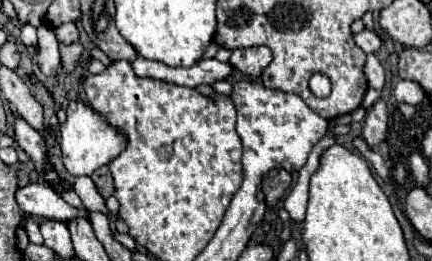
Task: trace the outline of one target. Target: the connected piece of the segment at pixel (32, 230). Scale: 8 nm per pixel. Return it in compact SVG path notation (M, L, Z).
M29 216L26 219L25 229L31 243L42 245L44 240L41 235L39 224L33 221Z

